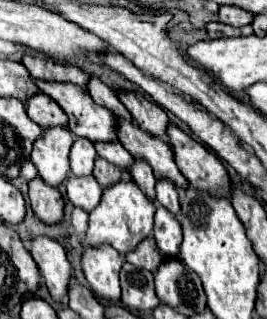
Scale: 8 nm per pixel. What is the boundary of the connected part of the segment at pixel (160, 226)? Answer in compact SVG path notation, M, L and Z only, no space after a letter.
M164 206L156 208L154 216L154 238L164 256L176 256L182 242L182 228L178 218L168 212Z

